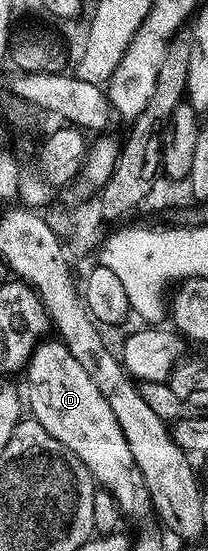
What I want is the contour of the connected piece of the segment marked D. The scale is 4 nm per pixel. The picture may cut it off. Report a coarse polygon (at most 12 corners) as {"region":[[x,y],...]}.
{"region":[[59,339],[26,368],[31,416],[125,518],[154,509],[106,395]]}

